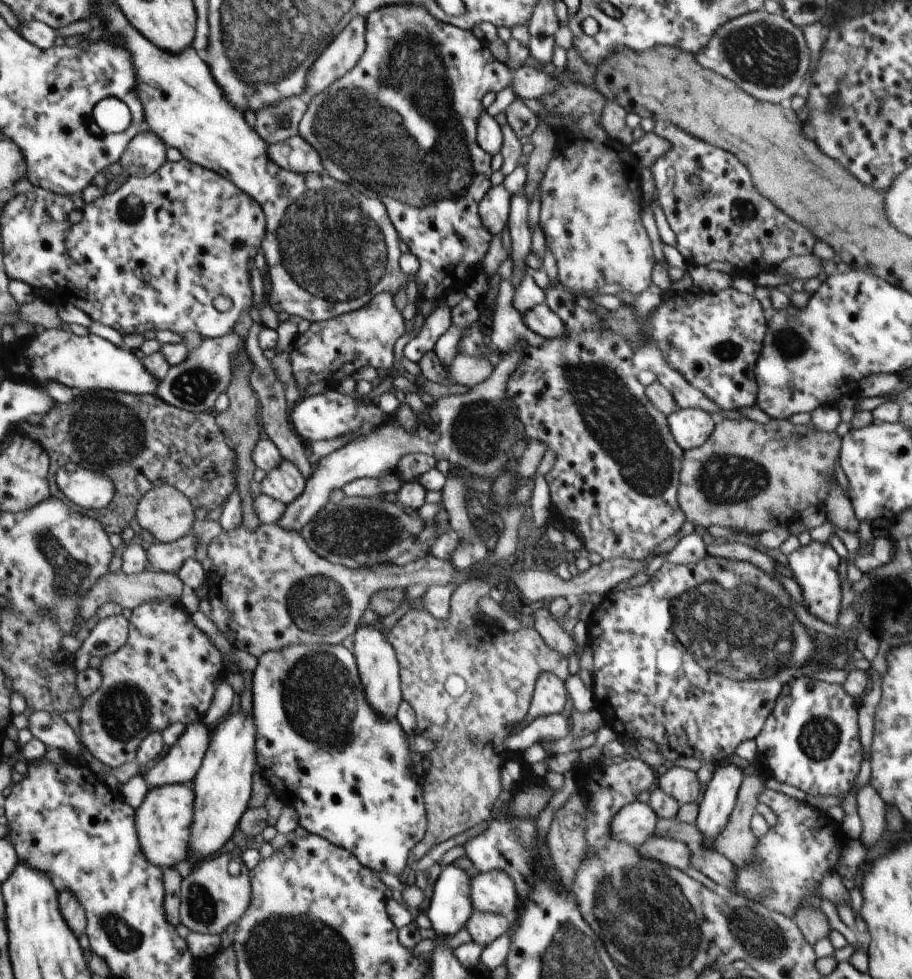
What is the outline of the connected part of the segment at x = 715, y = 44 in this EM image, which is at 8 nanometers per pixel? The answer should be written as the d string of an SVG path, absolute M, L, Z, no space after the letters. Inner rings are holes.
M765 8L722 24L712 40L702 48L698 60L730 78L752 98L767 103L787 104L800 90L810 64L810 49L800 28L788 22L782 14L770 14Z

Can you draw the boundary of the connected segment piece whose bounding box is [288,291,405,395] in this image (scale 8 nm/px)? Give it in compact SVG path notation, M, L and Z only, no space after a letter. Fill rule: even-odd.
M384 291L358 310L311 323L305 333L298 333L288 351L299 392L303 395L318 380L330 380L335 386L364 366L378 370L392 367L395 343L404 333L402 313L396 308L392 294Z

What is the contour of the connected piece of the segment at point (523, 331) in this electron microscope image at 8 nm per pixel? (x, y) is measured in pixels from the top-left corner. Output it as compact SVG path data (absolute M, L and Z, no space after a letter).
M501 279L497 305L494 309L491 343L501 352L512 350L514 344L521 339L527 340L531 346L540 348L546 338L536 334L522 322L519 311L512 306L514 293L510 279Z

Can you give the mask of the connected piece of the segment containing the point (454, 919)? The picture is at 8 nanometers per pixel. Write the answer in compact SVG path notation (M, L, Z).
M452 864L442 866L431 901L423 908L437 936L450 938L464 931L463 928L473 913L470 878L464 870Z

